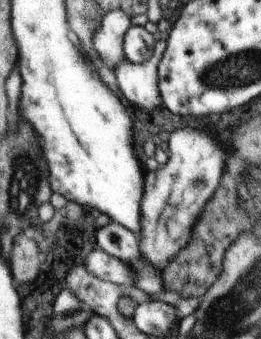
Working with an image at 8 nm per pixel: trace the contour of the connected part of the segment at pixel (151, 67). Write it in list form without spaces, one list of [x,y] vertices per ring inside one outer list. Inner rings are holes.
[[[160,39],[155,43],[152,57],[146,63],[133,64],[125,60],[114,70],[122,95],[130,103],[148,113],[160,111],[163,106],[157,67],[166,49],[166,40]]]

